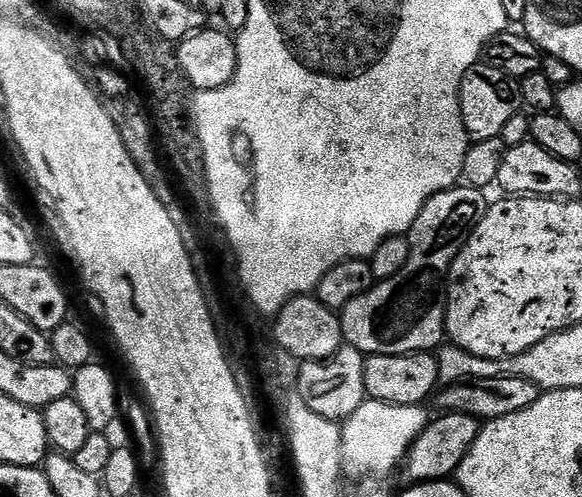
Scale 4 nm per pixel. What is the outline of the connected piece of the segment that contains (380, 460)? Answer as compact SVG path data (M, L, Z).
M367 400L352 412L352 416L341 423L342 428L342 465L345 473L367 474L370 478L386 478L390 473L397 471L401 467L406 454L410 451L410 446L424 432L428 425L425 405L421 406L397 406L387 402L375 402Z

